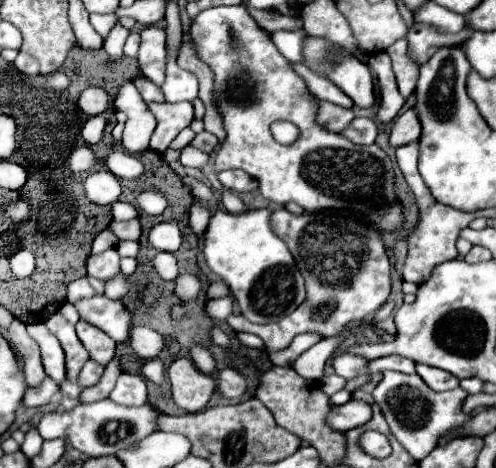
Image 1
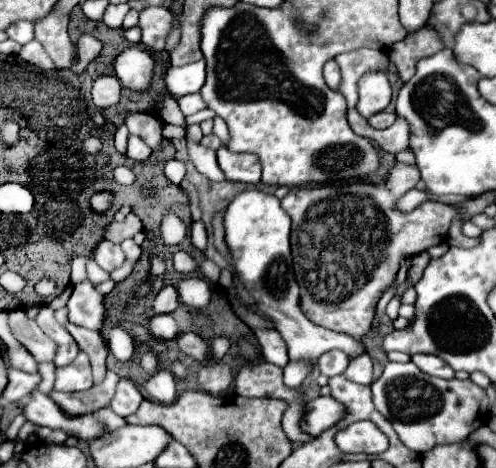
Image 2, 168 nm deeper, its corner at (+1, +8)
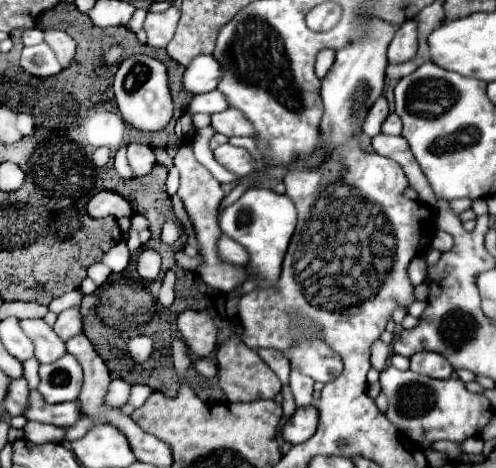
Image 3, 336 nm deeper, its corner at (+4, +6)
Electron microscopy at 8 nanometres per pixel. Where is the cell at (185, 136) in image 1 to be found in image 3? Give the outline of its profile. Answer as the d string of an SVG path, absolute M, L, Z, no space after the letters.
M236 108L212 116L212 128L224 136L256 136L254 126Z

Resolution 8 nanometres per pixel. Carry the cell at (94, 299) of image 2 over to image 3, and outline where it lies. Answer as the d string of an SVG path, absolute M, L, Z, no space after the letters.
M70 308L62 312L54 324L54 332L60 336L62 342L68 342L70 338L78 336L82 332L82 316L78 308Z

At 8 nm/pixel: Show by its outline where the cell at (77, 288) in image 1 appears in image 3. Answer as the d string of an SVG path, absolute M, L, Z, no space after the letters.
M94 264L94 266L90 266L90 268L88 268L88 276L90 276L90 278L94 278L98 286L100 286L108 276L110 276L110 272L112 272L112 270L110 270L110 268L106 268L106 266L102 266L102 264Z

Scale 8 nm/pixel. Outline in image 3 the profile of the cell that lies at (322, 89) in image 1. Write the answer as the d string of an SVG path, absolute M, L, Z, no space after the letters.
M322 48L318 52L318 58L316 58L316 76L324 78L332 64L334 64L334 50L332 48Z

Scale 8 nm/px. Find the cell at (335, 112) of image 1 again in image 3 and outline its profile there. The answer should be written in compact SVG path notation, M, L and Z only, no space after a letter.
M378 134L372 138L372 146L376 150L376 154L392 158L394 162L400 164L400 168L404 170L408 184L418 192L418 200L428 206L434 208L436 206L436 196L434 190L430 186L430 182L426 180L424 172L420 170L416 158L410 152L408 142L402 136L386 136L386 134Z

